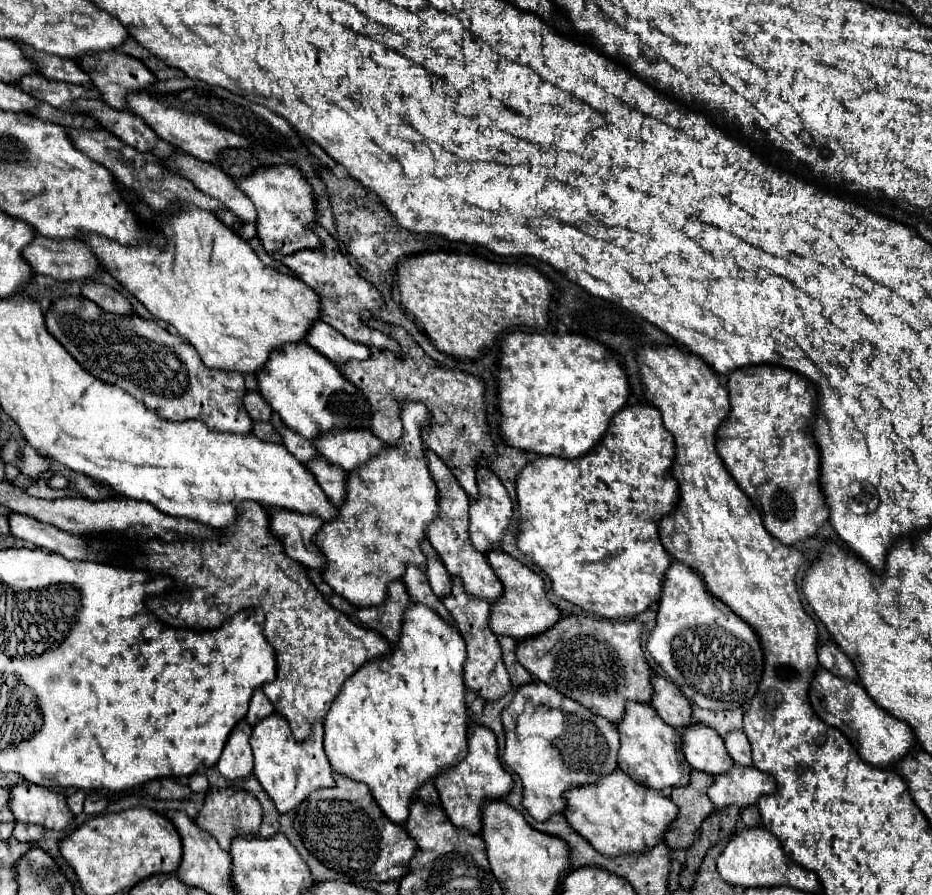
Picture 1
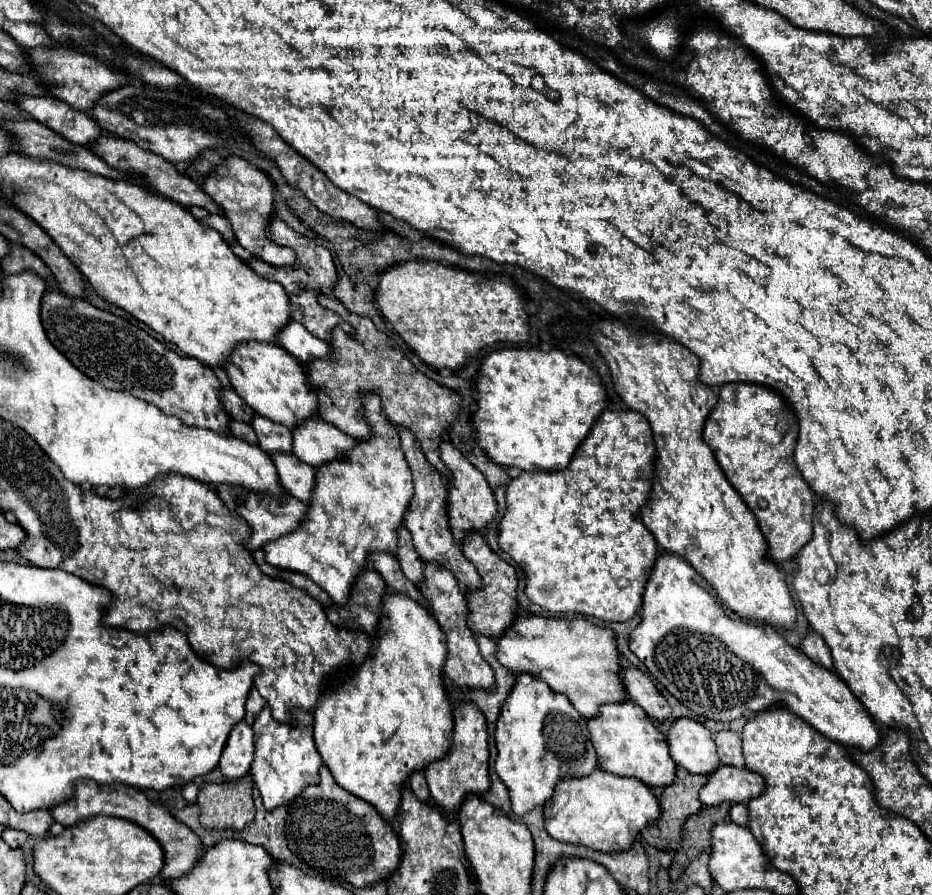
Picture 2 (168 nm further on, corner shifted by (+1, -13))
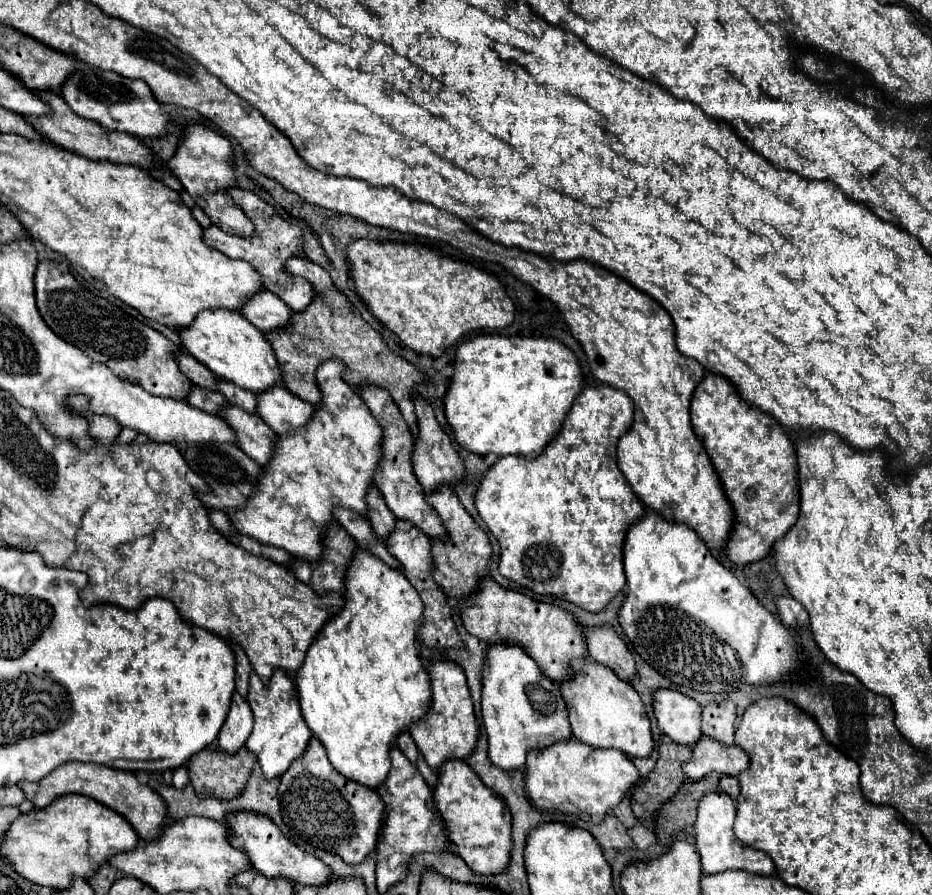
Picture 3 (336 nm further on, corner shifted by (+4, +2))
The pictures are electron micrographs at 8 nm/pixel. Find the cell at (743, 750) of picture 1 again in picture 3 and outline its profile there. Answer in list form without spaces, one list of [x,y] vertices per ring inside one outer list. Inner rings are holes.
[[[721,700],[703,706],[703,724],[701,730],[705,736],[719,740],[727,746],[733,746],[735,732],[735,704],[731,700]]]

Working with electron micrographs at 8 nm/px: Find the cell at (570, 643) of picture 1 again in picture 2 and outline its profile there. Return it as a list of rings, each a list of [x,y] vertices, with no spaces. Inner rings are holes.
[[[520,613],[514,623],[502,633],[502,637],[496,641],[496,659],[508,667],[512,673],[530,673],[550,685],[554,693],[562,693],[568,697],[568,701],[584,715],[594,717],[598,713],[598,707],[606,701],[624,701],[626,693],[620,681],[620,661],[618,661],[618,645],[614,639],[614,633],[604,627],[596,627],[594,623],[586,619],[554,619],[554,617],[542,617],[542,615],[530,615]]]

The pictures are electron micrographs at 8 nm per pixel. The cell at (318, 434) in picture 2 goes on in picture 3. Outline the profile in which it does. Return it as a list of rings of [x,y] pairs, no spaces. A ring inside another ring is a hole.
[[[283,386],[257,396],[257,412],[277,434],[291,434],[305,428],[315,416],[315,406],[287,392]]]

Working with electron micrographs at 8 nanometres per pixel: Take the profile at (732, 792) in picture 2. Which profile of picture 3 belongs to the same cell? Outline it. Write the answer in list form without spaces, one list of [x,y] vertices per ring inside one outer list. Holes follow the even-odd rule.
[[[701,738],[693,746],[693,760],[683,766],[689,780],[701,780],[711,772],[739,776],[749,768],[749,756],[739,746],[725,746],[711,738]]]

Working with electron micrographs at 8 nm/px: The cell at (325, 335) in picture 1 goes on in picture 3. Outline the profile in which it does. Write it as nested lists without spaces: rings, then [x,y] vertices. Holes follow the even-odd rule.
[[[263,290],[253,300],[249,300],[241,312],[261,332],[273,332],[273,330],[285,328],[293,316],[293,310],[289,310],[283,304],[283,300],[279,300],[277,296],[271,296],[271,292],[267,290]]]

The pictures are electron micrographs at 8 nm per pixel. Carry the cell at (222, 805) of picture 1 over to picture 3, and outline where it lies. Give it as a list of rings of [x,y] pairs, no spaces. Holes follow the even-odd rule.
[[[241,748],[237,754],[227,754],[221,750],[203,750],[189,760],[189,778],[199,798],[219,798],[219,800],[233,800],[245,788],[253,764],[257,756],[247,748]]]

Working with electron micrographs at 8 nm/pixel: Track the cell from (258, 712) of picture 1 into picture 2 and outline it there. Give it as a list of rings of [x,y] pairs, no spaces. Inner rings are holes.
[[[252,687],[252,691],[250,691],[250,695],[248,695],[248,701],[246,701],[246,717],[244,717],[244,721],[246,723],[254,723],[254,719],[258,717],[258,713],[262,711],[262,707],[266,705],[266,699],[258,693],[258,689],[256,687]]]

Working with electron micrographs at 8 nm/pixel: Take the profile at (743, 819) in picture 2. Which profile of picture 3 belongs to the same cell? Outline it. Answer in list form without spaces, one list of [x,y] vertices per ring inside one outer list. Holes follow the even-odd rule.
[[[721,776],[721,782],[719,782],[719,788],[727,794],[727,796],[731,796],[733,800],[737,800],[737,796],[739,796],[739,780],[733,776]]]

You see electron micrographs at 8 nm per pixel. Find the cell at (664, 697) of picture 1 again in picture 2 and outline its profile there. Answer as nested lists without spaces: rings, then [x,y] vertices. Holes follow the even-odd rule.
[[[622,665],[620,671],[622,677],[622,685],[626,689],[626,695],[630,701],[634,701],[636,705],[640,705],[648,717],[656,719],[656,721],[664,721],[670,717],[670,705],[666,703],[666,699],[662,699],[660,691],[654,687],[654,683],[636,667],[632,665]]]

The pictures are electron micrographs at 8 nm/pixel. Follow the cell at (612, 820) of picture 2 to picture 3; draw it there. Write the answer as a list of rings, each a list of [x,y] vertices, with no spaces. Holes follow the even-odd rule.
[[[567,740],[545,748],[543,752],[529,752],[525,792],[541,812],[563,812],[581,820],[599,824],[625,798],[625,794],[639,784],[641,776],[633,758],[617,750],[591,748],[579,740]]]

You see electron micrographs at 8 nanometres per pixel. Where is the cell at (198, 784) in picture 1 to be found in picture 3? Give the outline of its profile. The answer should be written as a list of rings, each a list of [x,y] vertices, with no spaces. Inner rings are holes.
[[[179,766],[173,772],[173,786],[179,788],[179,790],[183,790],[187,784],[189,784],[189,770],[187,770],[187,766]]]

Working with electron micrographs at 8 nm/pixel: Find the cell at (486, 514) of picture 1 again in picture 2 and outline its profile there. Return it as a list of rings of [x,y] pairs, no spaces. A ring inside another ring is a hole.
[[[450,441],[440,443],[440,459],[452,473],[450,481],[446,483],[446,491],[448,491],[448,509],[446,511],[448,511],[448,523],[450,523],[452,535],[460,543],[466,535],[470,535],[470,531],[478,531],[478,533],[484,531],[484,527],[492,521],[492,517],[496,513],[496,501],[494,501],[494,495],[492,495],[484,475],[478,469],[474,469]]]

